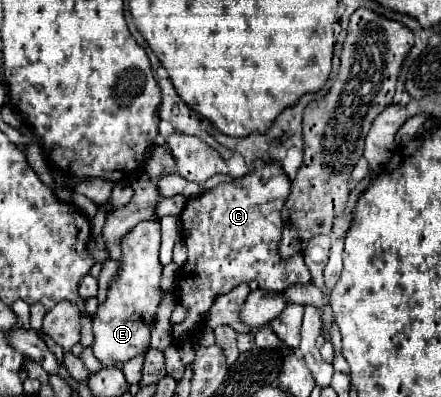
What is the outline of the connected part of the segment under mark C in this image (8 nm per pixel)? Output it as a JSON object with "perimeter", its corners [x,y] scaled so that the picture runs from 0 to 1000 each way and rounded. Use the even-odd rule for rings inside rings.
{"perimeter":[[[603,408],[594,423],[571,428],[567,438],[549,448],[531,448],[522,458],[503,458],[481,479],[467,479],[449,499],[431,499],[417,534],[413,534],[413,589],[417,589],[417,615],[426,625],[426,655],[408,680],[408,766],[422,771],[426,801],[413,816],[395,821],[390,846],[399,861],[417,861],[422,851],[435,851],[444,841],[440,821],[458,816],[481,761],[490,746],[522,736],[540,715],[562,715],[571,705],[590,710],[590,725],[612,730],[612,736],[639,736],[662,715],[698,715],[703,710],[703,685],[689,665],[685,640],[658,645],[658,655],[639,655],[630,645],[630,605],[639,599],[639,514],[649,509],[649,494],[658,489],[658,448],[639,428],[630,408]]]}

